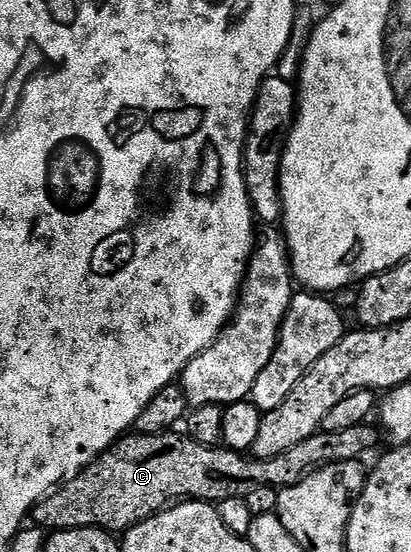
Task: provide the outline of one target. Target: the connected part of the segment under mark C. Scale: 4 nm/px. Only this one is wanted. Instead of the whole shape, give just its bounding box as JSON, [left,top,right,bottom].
[30,422,382,533]

